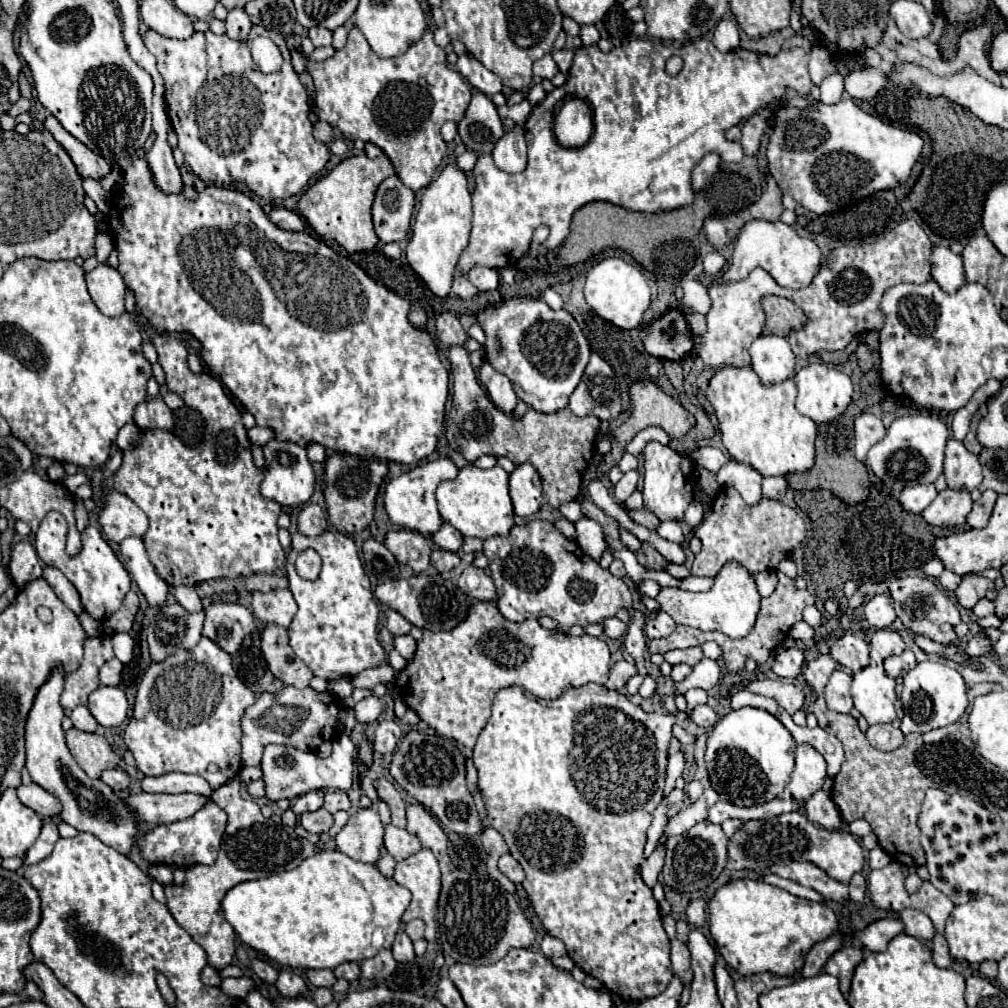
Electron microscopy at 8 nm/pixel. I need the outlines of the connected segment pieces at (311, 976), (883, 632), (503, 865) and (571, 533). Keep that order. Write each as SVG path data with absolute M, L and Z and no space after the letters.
M306 970L306 978L310 984L324 988L332 988L332 984L336 982L332 970Z
M880 628L870 640L870 658L877 664L882 663L892 654L900 654L906 648L902 636L896 630Z
M502 854L502 858L498 860L498 868L502 874L506 874L514 884L520 884L524 880L524 870L522 866L510 856L510 854Z
M558 518L558 520L554 522L554 528L556 528L562 536L566 536L566 538L570 538L570 540L576 540L576 538L578 538L574 524L572 524L570 520L566 520L566 518Z

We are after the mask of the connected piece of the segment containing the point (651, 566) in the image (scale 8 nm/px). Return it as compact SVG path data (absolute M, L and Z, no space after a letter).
M644 544L644 550L638 554L638 562L644 566L644 568L648 568L648 570L666 570L666 566L670 564L658 550L654 550L652 546L648 546L648 544Z

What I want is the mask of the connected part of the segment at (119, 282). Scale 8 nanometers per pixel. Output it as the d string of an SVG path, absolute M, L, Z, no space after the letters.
M98 264L92 272L86 274L88 292L98 306L98 310L106 316L120 316L124 314L124 280L120 272L112 266Z

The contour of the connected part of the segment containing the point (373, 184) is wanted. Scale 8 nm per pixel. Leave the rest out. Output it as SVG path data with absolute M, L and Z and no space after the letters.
M366 154L346 158L328 176L320 178L308 192L300 196L298 210L310 222L318 236L326 240L336 240L350 254L372 252L378 248L380 238L374 234L370 210L380 182L390 176L394 176L394 166L386 158L386 154L380 154L374 160Z

